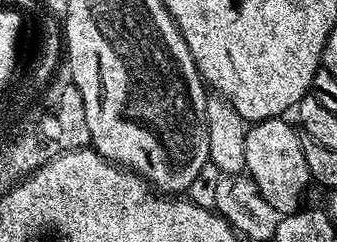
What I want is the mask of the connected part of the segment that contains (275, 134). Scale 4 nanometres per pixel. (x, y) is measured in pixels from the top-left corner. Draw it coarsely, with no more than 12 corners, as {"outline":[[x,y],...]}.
{"outline":[[292,122],[248,124],[246,176],[281,215],[312,184]]}

